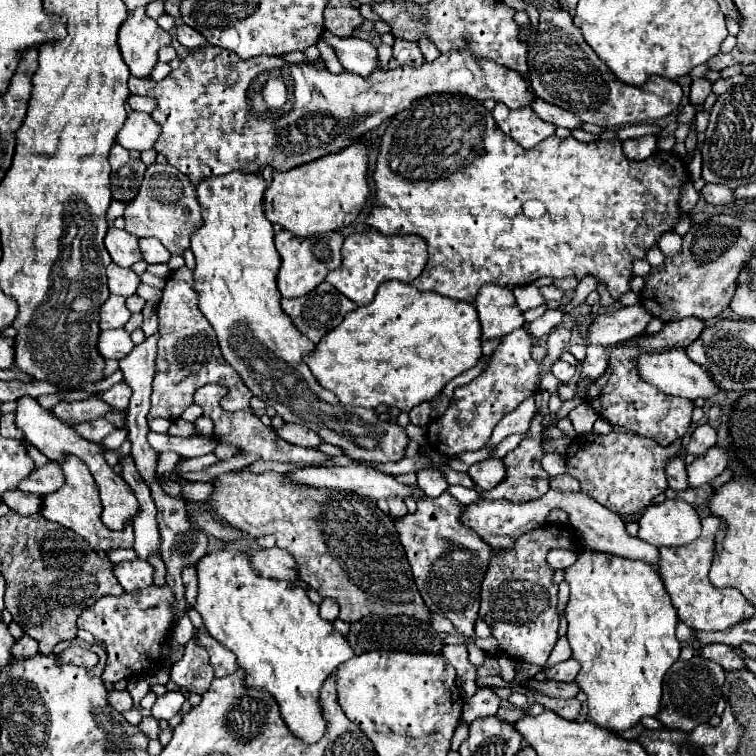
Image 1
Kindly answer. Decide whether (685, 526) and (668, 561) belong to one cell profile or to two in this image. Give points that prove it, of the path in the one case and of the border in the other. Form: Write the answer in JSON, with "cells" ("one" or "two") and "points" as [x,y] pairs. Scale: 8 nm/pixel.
{"cells":"two","points":[[658,549],[660,547],[684,546],[685,544],[690,544],[691,542],[694,542],[697,538],[699,538],[702,532],[701,519]]}

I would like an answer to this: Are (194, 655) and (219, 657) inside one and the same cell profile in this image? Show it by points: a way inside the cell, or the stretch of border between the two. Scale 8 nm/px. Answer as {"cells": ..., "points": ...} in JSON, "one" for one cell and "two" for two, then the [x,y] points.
{"cells":"two","points":[[195,636],[196,643],[198,643],[198,645],[201,645],[208,652],[209,664],[211,664],[211,668],[213,668],[214,677]]}

